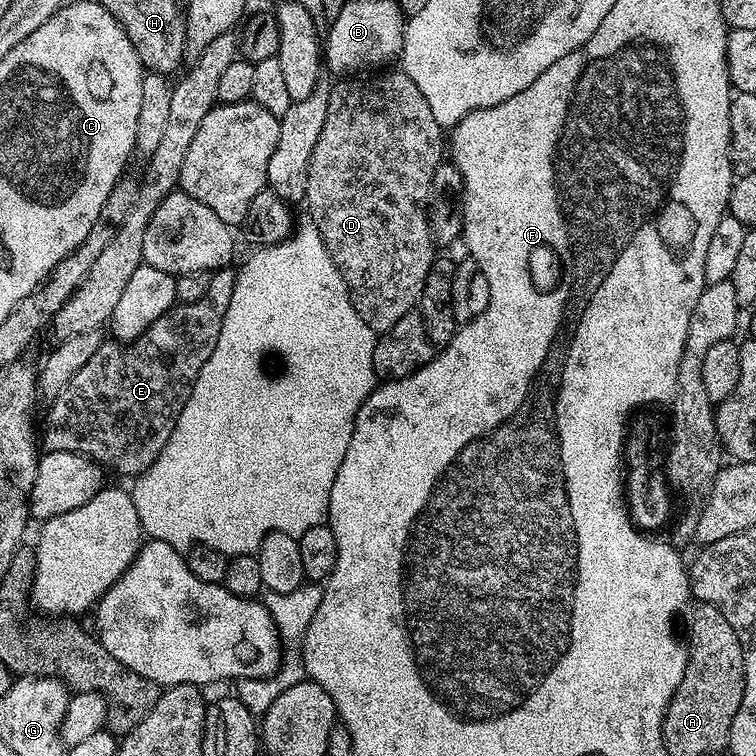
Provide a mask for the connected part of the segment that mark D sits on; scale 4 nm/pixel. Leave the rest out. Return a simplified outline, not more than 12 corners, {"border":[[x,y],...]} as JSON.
{"border":[[404,71],[340,78],[311,223],[379,334],[438,245],[446,132]]}

